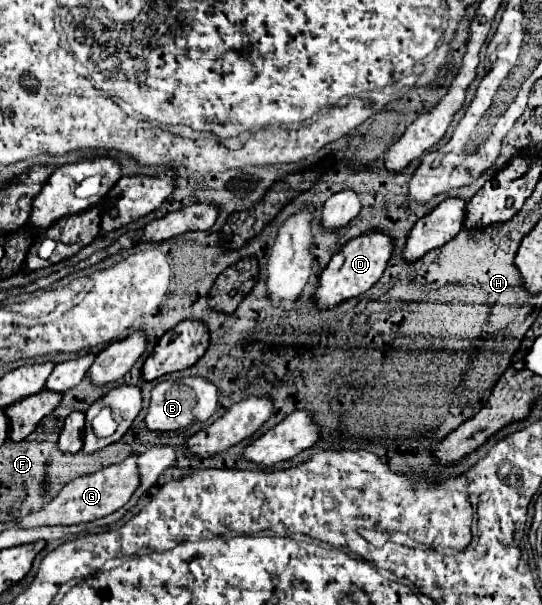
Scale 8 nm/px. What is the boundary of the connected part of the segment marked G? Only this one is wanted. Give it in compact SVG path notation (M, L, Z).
M133 452L119 464L111 464L99 472L85 474L85 476L71 480L69 484L65 484L65 488L47 506L43 506L39 512L25 516L19 526L21 528L35 528L35 526L43 526L43 524L49 524L49 526L81 524L81 522L91 522L91 520L103 518L115 510L119 510L121 506L125 506L129 502L129 498L133 496L133 492L141 484L137 458L139 458L139 454Z

